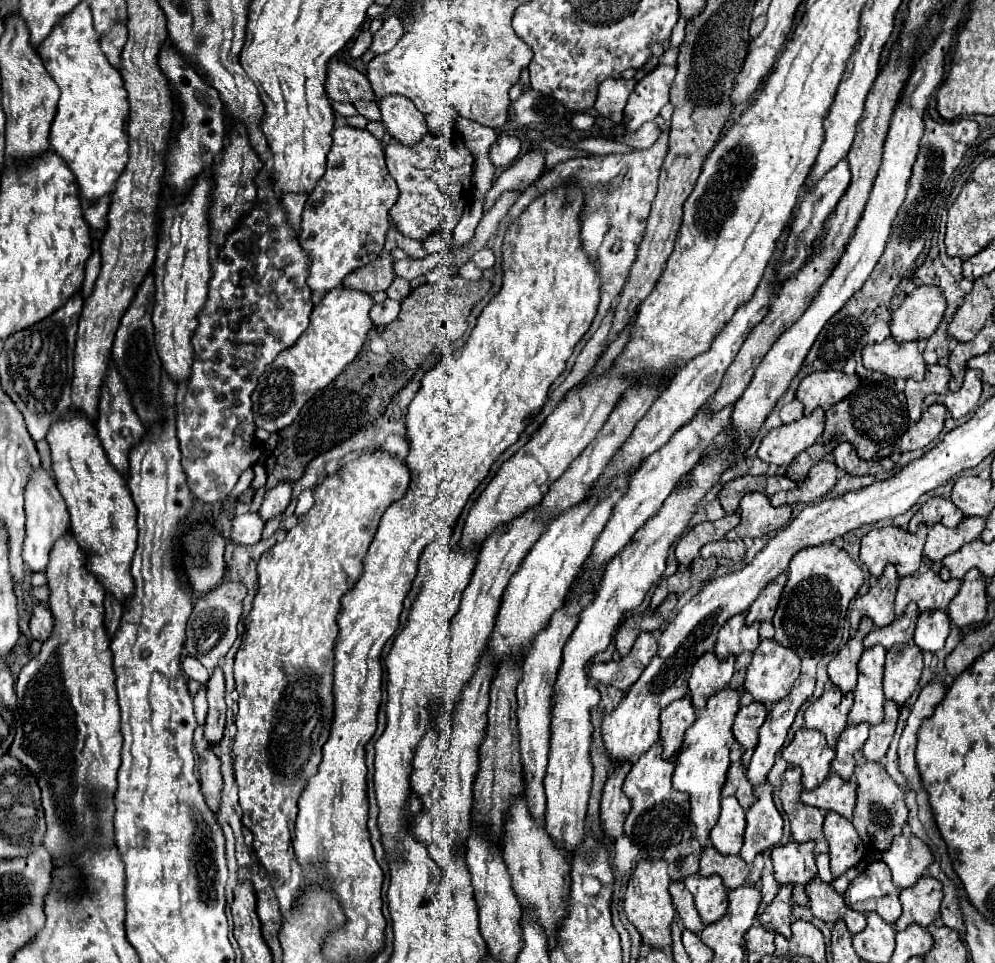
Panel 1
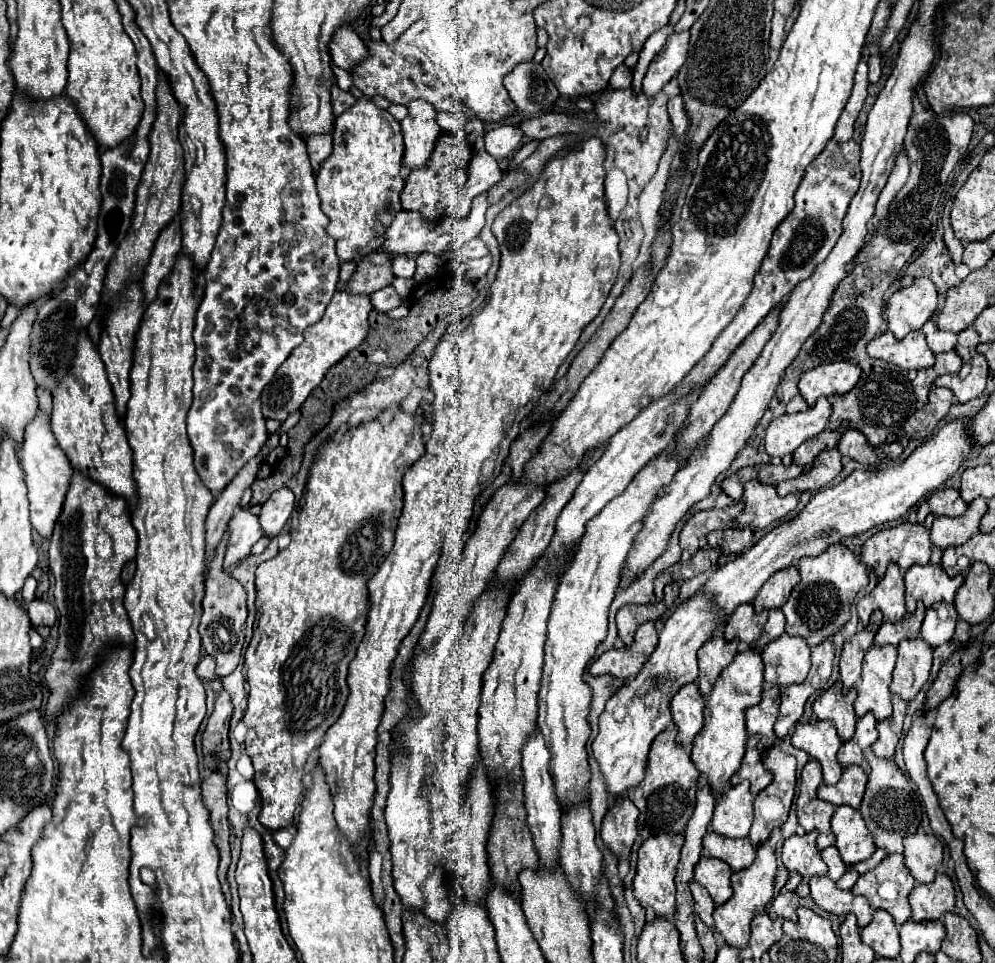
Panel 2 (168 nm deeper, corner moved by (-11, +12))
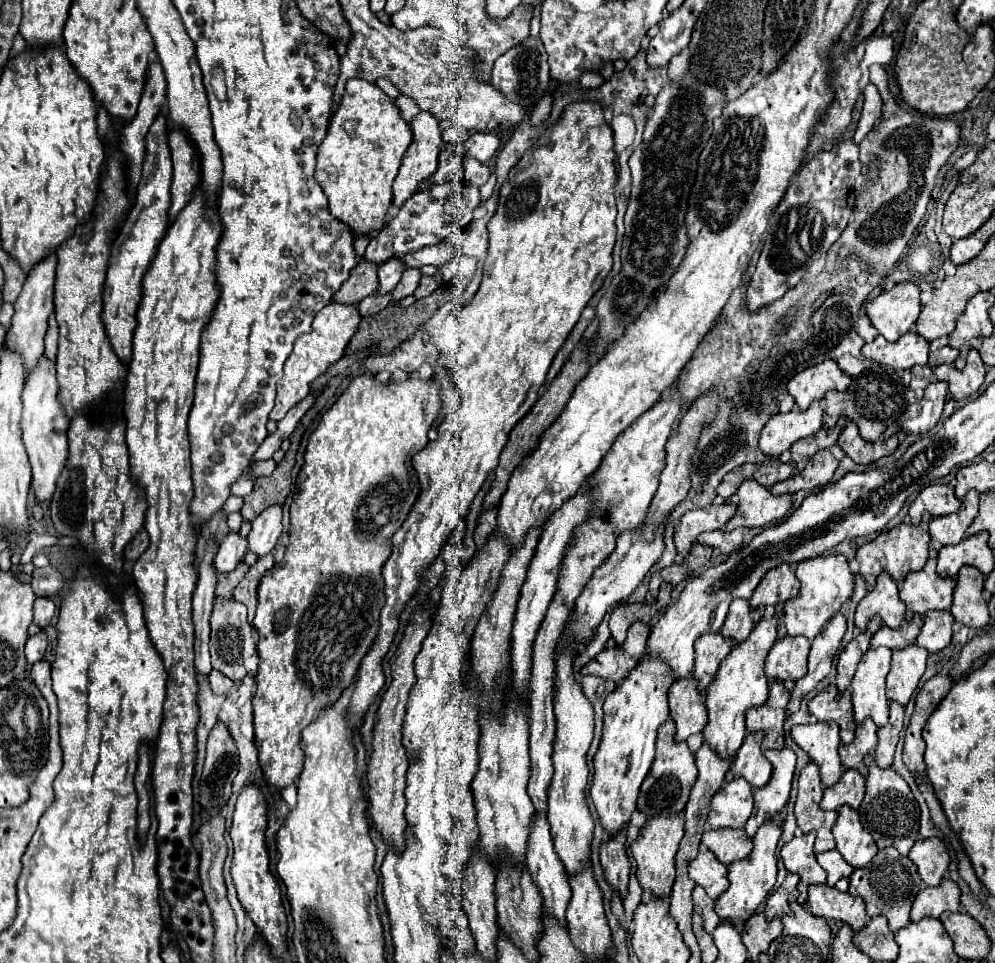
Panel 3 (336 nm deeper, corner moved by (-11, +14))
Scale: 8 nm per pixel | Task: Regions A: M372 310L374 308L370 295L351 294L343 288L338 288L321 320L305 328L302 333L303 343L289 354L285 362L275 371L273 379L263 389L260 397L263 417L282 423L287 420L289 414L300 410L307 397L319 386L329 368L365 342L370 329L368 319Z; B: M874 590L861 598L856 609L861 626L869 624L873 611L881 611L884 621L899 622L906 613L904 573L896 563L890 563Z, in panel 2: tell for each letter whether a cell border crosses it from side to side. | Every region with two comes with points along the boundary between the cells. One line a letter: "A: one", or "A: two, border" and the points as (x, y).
A: one
B: one

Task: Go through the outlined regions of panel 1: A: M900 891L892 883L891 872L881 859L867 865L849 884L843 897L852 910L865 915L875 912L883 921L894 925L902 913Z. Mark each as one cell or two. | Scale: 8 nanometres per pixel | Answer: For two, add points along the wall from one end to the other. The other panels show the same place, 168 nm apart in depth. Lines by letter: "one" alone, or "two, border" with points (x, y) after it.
A: one

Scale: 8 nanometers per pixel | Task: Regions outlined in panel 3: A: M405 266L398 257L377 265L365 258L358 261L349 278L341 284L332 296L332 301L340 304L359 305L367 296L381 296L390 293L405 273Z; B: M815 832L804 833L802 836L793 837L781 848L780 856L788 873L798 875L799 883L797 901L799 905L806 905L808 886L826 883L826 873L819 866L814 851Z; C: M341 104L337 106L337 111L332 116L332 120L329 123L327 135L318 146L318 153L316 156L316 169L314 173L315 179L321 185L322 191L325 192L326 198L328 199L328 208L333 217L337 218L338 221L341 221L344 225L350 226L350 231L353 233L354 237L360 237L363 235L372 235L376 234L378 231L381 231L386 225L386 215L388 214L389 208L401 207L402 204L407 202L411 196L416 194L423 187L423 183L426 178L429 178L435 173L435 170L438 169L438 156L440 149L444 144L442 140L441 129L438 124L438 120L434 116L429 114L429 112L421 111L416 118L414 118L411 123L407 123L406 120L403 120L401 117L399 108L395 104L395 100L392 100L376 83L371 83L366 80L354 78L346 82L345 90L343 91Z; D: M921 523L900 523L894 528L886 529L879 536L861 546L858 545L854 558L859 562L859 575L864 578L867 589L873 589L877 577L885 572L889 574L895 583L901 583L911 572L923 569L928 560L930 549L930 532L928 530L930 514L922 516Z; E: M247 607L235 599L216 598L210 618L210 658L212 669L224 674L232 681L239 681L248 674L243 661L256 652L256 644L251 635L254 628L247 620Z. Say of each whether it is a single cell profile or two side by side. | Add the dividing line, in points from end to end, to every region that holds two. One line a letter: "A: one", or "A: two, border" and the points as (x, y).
A: two, border (378, 265), (376, 272), (377, 286), (374, 294)
B: one
C: two, border (410, 123), (412, 139), (402, 155), (396, 176), (392, 180), (392, 205)
D: one
E: one

